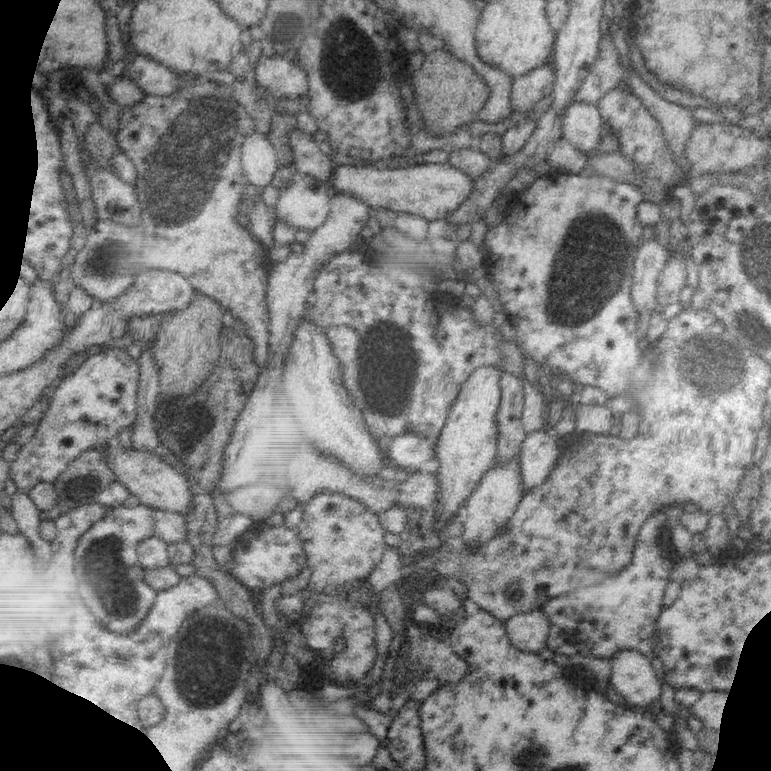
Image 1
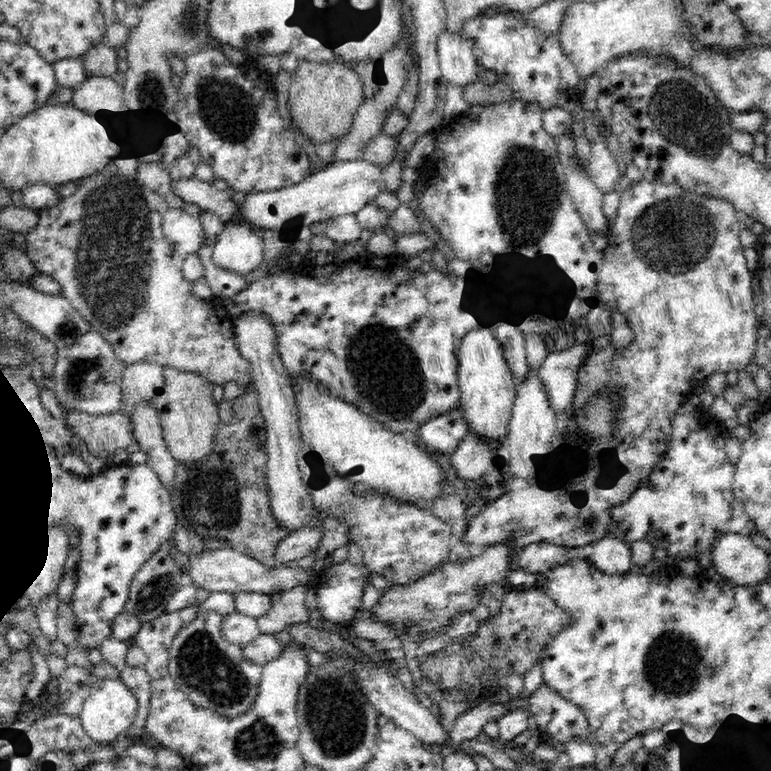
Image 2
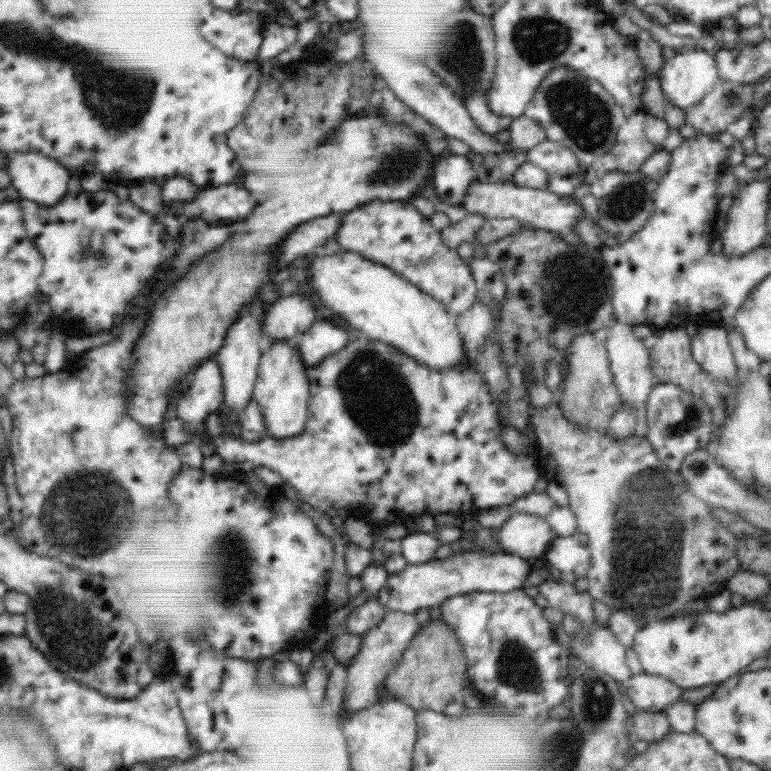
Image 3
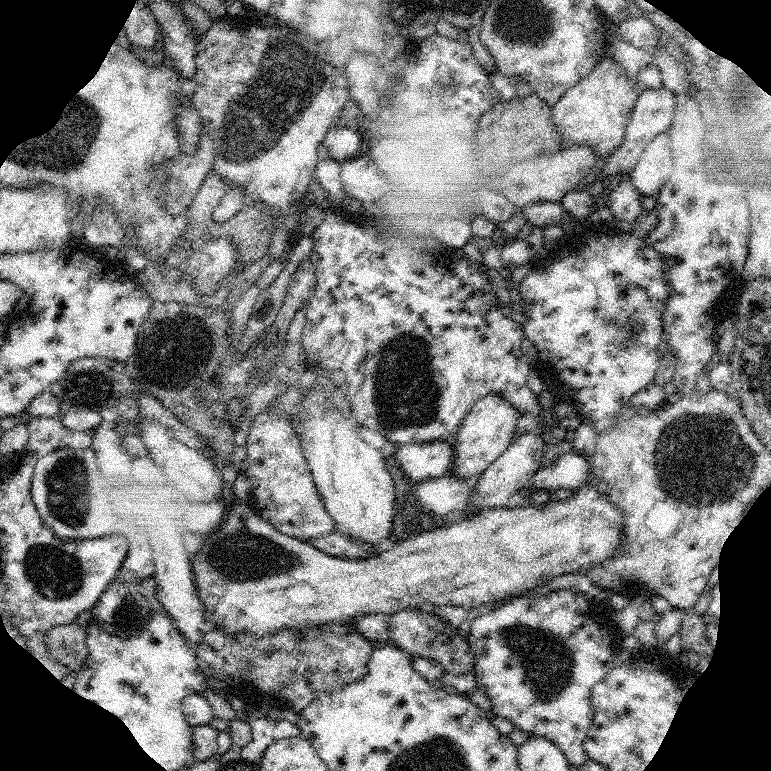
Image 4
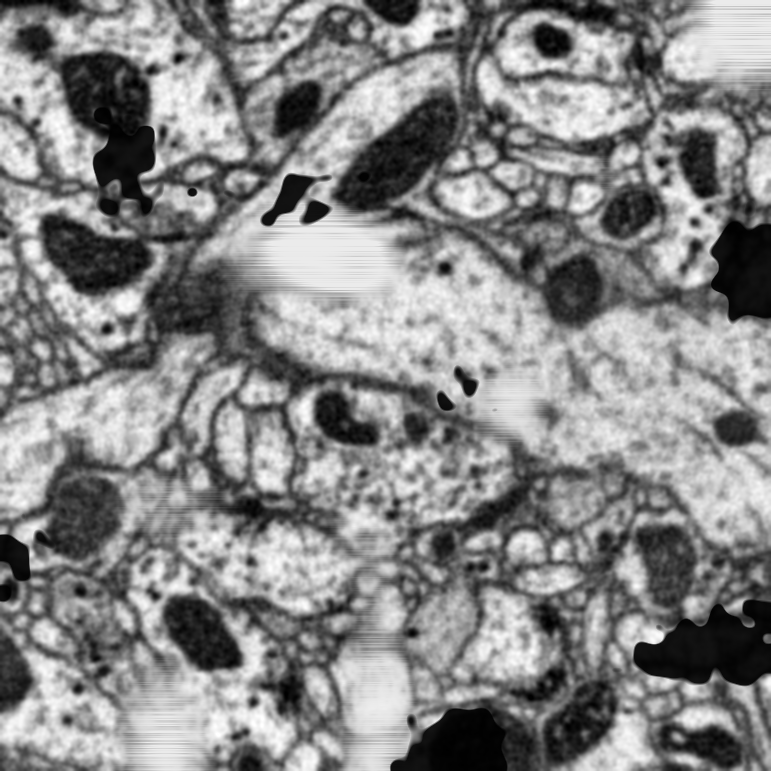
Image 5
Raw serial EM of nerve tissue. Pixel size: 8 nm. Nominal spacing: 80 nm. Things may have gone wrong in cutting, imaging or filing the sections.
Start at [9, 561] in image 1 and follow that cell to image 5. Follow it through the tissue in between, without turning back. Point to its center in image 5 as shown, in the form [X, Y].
[696, 56]

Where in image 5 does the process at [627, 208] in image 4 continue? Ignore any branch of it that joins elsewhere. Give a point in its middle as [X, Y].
[315, 680]

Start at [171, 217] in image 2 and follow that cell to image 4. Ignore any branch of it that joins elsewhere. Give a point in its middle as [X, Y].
[342, 143]

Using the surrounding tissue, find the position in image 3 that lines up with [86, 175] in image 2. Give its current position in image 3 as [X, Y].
[668, 618]

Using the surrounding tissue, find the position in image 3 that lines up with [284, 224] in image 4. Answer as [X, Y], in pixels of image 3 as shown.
[563, 455]

